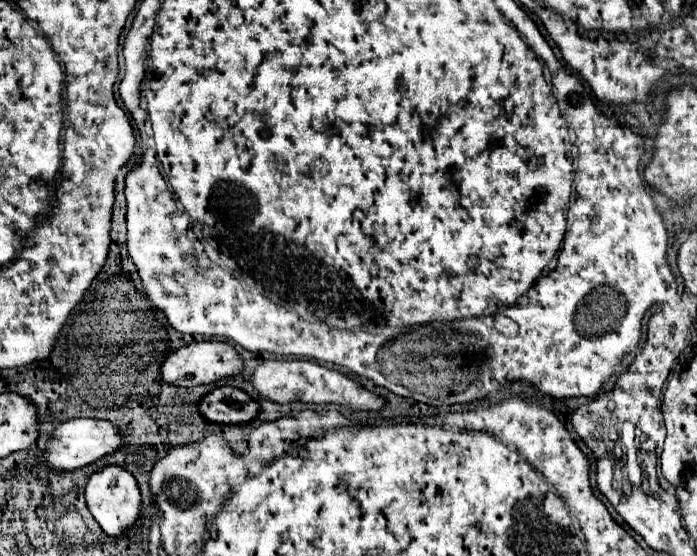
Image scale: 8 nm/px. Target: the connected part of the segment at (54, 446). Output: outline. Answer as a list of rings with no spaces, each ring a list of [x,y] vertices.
[[[77,418],[77,420],[69,420],[63,424],[57,424],[53,436],[47,442],[47,462],[55,468],[55,470],[75,470],[75,468],[83,468],[87,464],[97,462],[99,458],[119,452],[127,446],[129,442],[121,436],[119,428],[113,422],[107,420],[87,420],[87,418]]]

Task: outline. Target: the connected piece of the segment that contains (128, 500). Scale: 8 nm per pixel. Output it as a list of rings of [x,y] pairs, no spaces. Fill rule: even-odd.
[[[107,466],[101,472],[93,474],[87,482],[85,498],[87,498],[89,512],[99,522],[99,526],[103,528],[103,532],[107,536],[113,536],[113,538],[127,536],[129,530],[133,530],[137,526],[137,522],[143,518],[143,514],[141,514],[141,492],[139,492],[137,480],[133,478],[131,472],[127,472],[119,466]]]

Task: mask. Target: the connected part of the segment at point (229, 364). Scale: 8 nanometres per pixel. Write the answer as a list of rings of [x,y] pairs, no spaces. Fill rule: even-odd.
[[[193,342],[185,348],[179,348],[177,352],[171,352],[169,360],[165,360],[165,364],[161,366],[161,376],[167,384],[185,386],[185,388],[213,384],[219,382],[221,378],[229,378],[241,372],[243,372],[243,358],[227,342]]]

